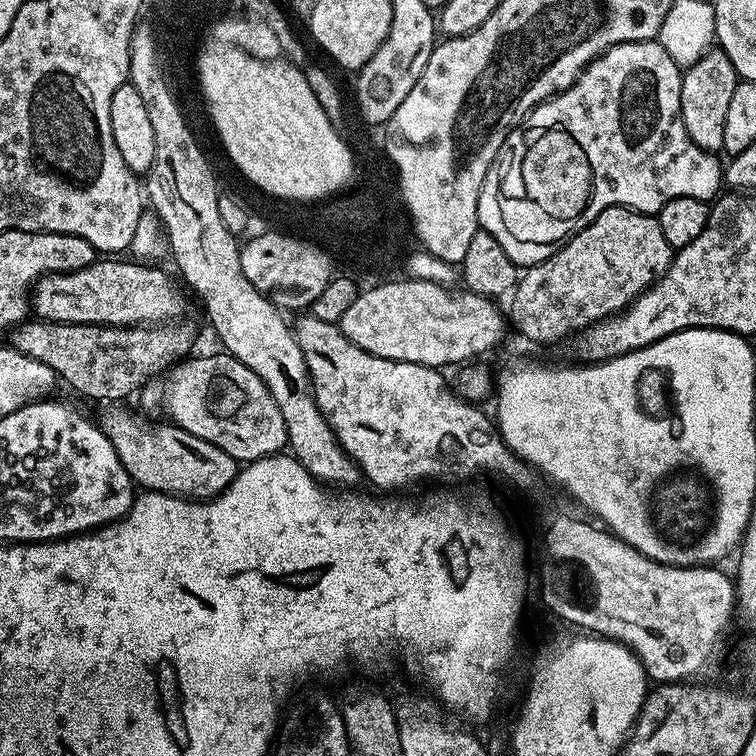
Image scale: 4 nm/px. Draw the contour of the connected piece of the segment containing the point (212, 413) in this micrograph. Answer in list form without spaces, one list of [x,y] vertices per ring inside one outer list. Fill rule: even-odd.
[[[193,355],[171,371],[168,393],[162,396],[162,404],[172,415],[171,423],[194,434],[194,438],[214,442],[218,450],[226,450],[237,462],[283,453],[288,444],[288,431],[278,402],[274,402],[270,390],[254,370],[230,355],[219,355]]]

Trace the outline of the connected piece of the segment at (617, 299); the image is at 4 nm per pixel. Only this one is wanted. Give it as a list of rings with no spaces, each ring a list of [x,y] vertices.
[[[607,208],[590,222],[566,246],[562,246],[541,264],[533,264],[519,277],[511,293],[510,324],[528,340],[536,344],[556,344],[559,340],[575,337],[586,328],[617,315],[647,292],[672,264],[674,249],[666,242],[662,226],[655,215],[636,212],[632,208]]]

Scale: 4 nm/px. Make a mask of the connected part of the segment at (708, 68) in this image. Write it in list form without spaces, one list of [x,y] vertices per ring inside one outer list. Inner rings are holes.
[[[718,46],[694,62],[680,77],[680,117],[684,119],[686,134],[702,150],[713,154],[723,149],[722,133],[726,130],[726,110],[734,94],[738,77],[730,58]]]

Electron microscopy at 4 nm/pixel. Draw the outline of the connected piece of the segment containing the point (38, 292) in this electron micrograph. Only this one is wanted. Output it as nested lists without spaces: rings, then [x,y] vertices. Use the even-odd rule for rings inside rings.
[[[97,258],[90,266],[74,272],[49,272],[40,277],[30,292],[31,311],[53,324],[105,324],[111,328],[163,326],[179,321],[184,312],[185,289],[162,269],[151,268],[154,267],[151,263],[124,259],[128,258]]]

